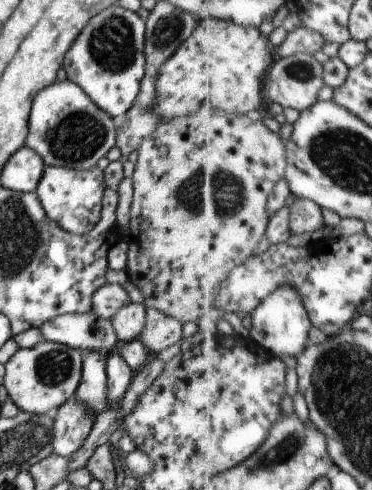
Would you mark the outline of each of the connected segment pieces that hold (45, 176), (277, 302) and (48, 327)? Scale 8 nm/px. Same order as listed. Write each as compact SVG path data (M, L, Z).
M45 165L35 193L52 222L59 224L66 232L83 235L100 220L104 171L97 166L90 170L76 170Z
M284 286L272 296L268 296L251 317L252 329L248 333L249 338L265 349L271 350L277 357L291 356L297 359L308 350L312 328L315 326L311 313L304 304L304 297L296 286Z
M93 312L62 314L62 316L56 316L54 320L48 320L39 329L46 341L60 343L76 350L80 349L83 353L87 351L109 353L119 341L111 320L98 318Z

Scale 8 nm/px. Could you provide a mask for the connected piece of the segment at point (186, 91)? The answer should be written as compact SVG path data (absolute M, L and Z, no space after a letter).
M201 19L192 34L160 68L153 112L163 120L188 116L203 108L248 114L264 105L266 78L278 58L268 49L272 40L258 26L245 27L224 19Z

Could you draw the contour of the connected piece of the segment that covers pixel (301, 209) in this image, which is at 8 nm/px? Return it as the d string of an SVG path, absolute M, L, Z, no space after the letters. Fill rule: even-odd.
M294 199L292 208L291 228L293 234L308 234L316 232L322 226L328 225L324 218L324 207L313 200Z

